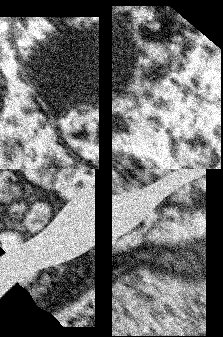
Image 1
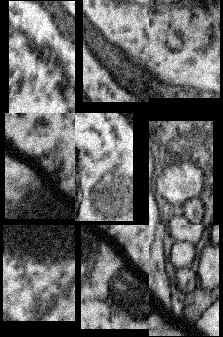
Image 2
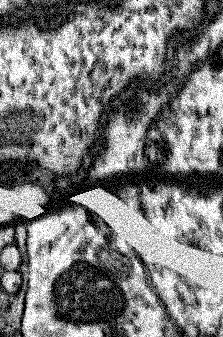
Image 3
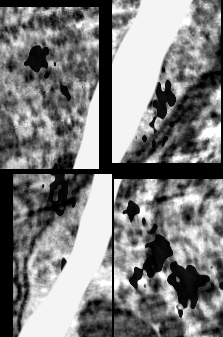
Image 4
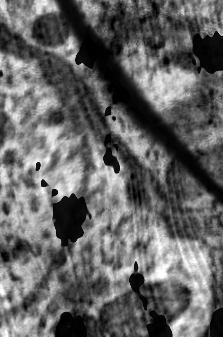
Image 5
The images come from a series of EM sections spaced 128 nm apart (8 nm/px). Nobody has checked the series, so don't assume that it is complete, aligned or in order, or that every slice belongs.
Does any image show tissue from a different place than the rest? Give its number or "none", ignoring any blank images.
none

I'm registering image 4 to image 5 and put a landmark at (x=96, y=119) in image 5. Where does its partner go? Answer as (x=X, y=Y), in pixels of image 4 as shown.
(x=176, y=144)

